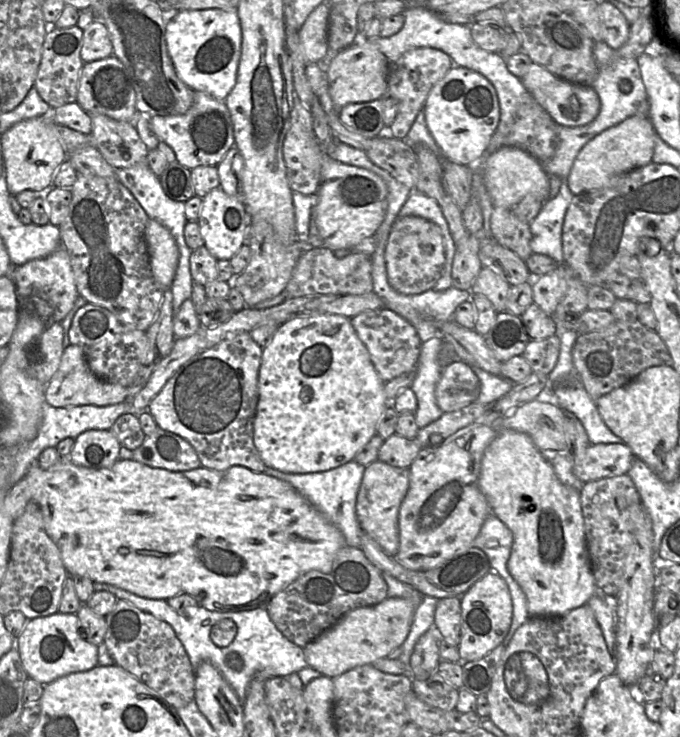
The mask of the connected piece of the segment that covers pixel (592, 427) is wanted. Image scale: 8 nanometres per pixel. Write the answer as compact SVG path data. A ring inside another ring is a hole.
M572 330L557 331L556 335L560 338L560 352L554 369L548 375L549 386L552 387L556 397L556 405L567 414L575 416L586 431L590 444L613 443L625 444L624 441L616 436L604 423L589 394L586 392L583 383L575 373L572 362L572 348L578 337L578 333Z

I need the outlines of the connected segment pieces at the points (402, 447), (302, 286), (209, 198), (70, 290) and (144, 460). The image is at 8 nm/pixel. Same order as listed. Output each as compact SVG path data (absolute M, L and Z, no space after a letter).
M393 434L380 447L377 460L393 467L409 469L421 448L416 439Z
M324 247L305 251L297 261L291 278L281 294L287 300L312 295L362 295L372 292L371 256L358 252L337 258L333 251Z
M220 187L211 190L202 199L197 220L204 246L217 260L230 260L247 243L250 218L241 198L227 195Z
M61 245L47 257L30 260L20 266L12 267L9 277L16 287L18 312L31 311L36 314L47 326L61 322L74 306L79 296L71 259L66 248Z
M158 426L132 452L137 462L173 472L195 470L202 466L195 449L187 440Z

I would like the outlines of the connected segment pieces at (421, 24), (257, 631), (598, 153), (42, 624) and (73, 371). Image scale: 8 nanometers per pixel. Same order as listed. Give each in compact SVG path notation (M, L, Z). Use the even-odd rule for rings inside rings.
M425 7L410 8L401 14L405 16L405 23L398 33L390 37L379 36L375 39L370 39L370 42L374 43L390 63L395 62L408 50L431 47L448 54L454 66L465 67L483 75L495 88L500 105L499 124L490 139L487 153L492 153L503 147L504 138L508 136L515 122L517 110L531 96L524 87L521 78L516 77L507 69L507 58L504 58L499 53L489 52L480 48L472 38L470 26L445 22L439 15Z
M94 582L93 587L95 591L110 592L117 599L125 600L138 609L152 614L157 619L167 622L184 646L194 673L202 661L210 662L232 687L242 703L253 678L262 678L263 681L267 681L277 676L286 677L308 667L303 648L283 636L264 608L216 612L197 606L195 609L178 612L164 599L141 597L106 583ZM231 653L241 656L243 661L241 670L235 670L227 665L226 658Z
M648 100L638 112L621 123L601 132L578 153L568 176L568 186L574 196L609 187L610 181L624 173L652 162L656 132L649 117Z
M55 614L37 617L27 621L22 633L16 638L14 648L20 654L20 658L26 673L30 678L47 685L54 680L75 672L90 670L98 665L98 647L82 638L79 632L79 620L77 614Z
M72 344L65 347L59 368L45 388L46 403L52 407L109 406L125 402L127 397L127 387L97 377L89 368L82 348Z

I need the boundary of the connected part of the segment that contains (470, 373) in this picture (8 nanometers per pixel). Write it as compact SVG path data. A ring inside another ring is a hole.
M452 361L441 372L435 397L442 412L448 413L476 402L479 392L480 381L471 366L463 361Z

